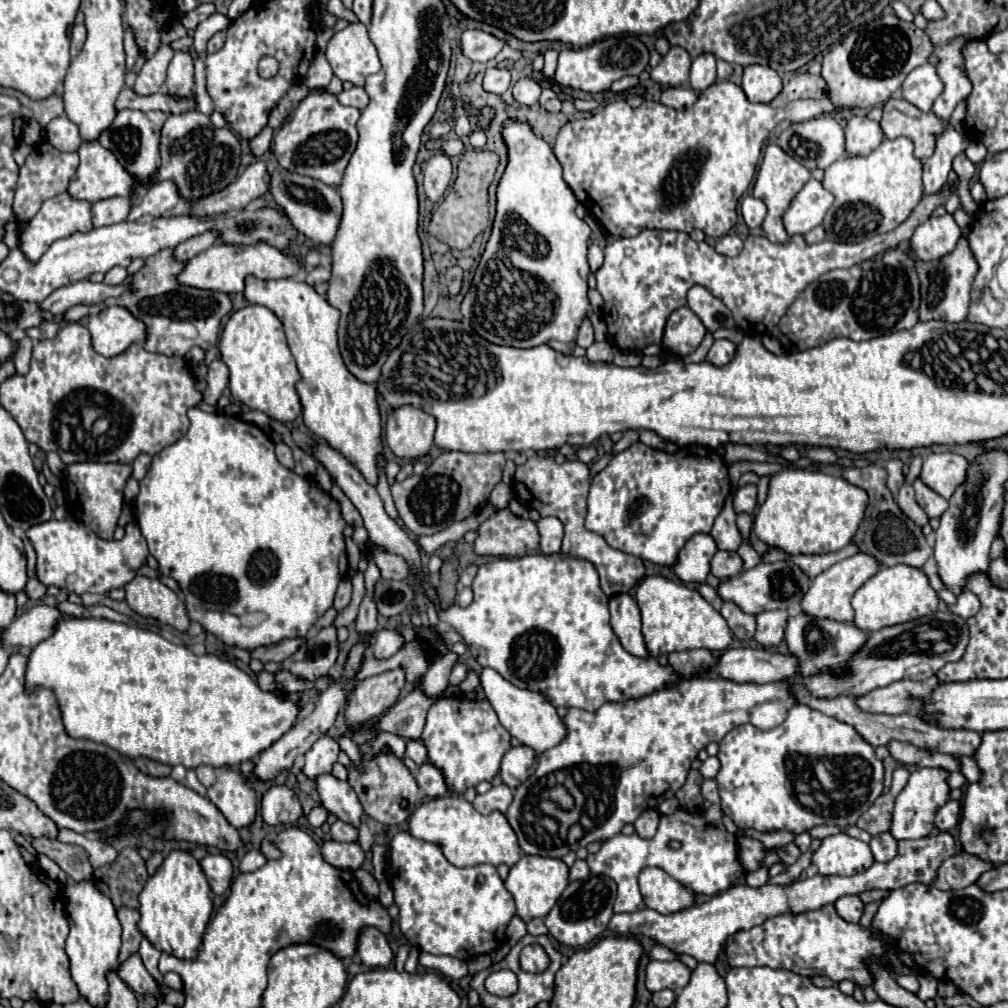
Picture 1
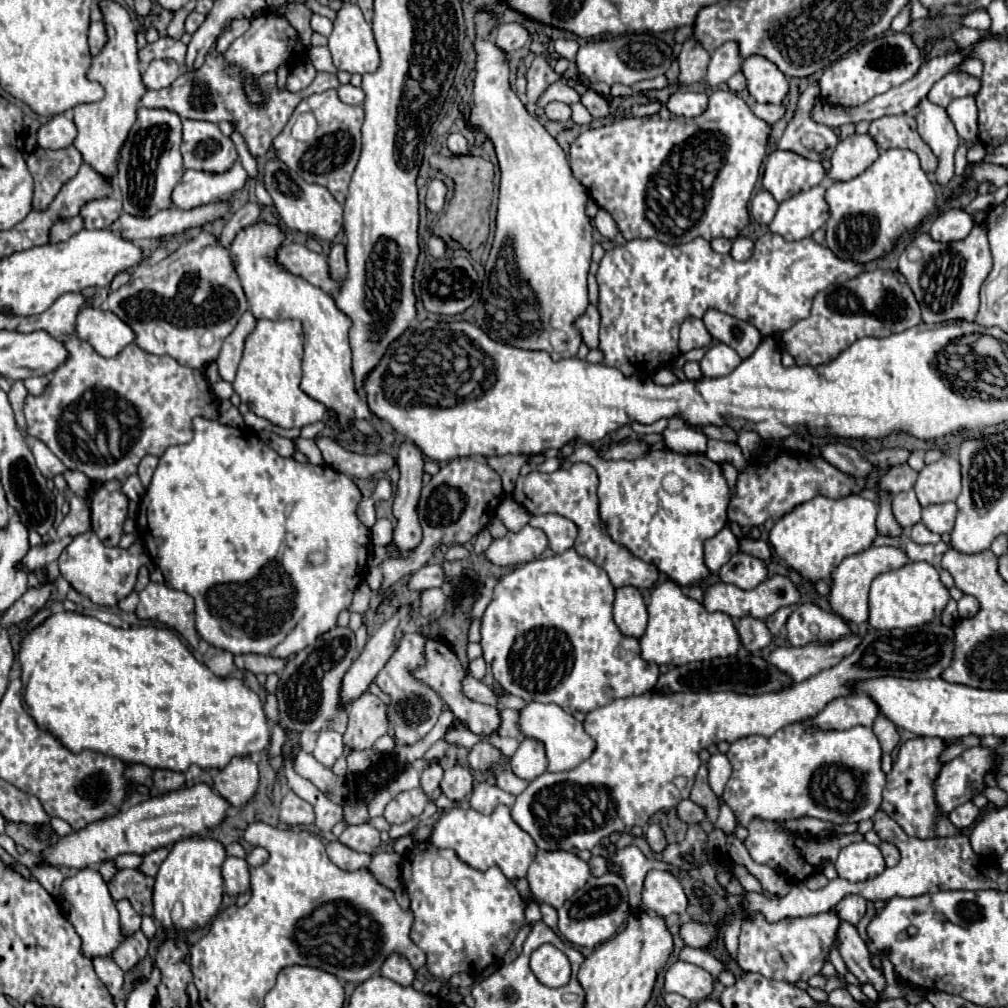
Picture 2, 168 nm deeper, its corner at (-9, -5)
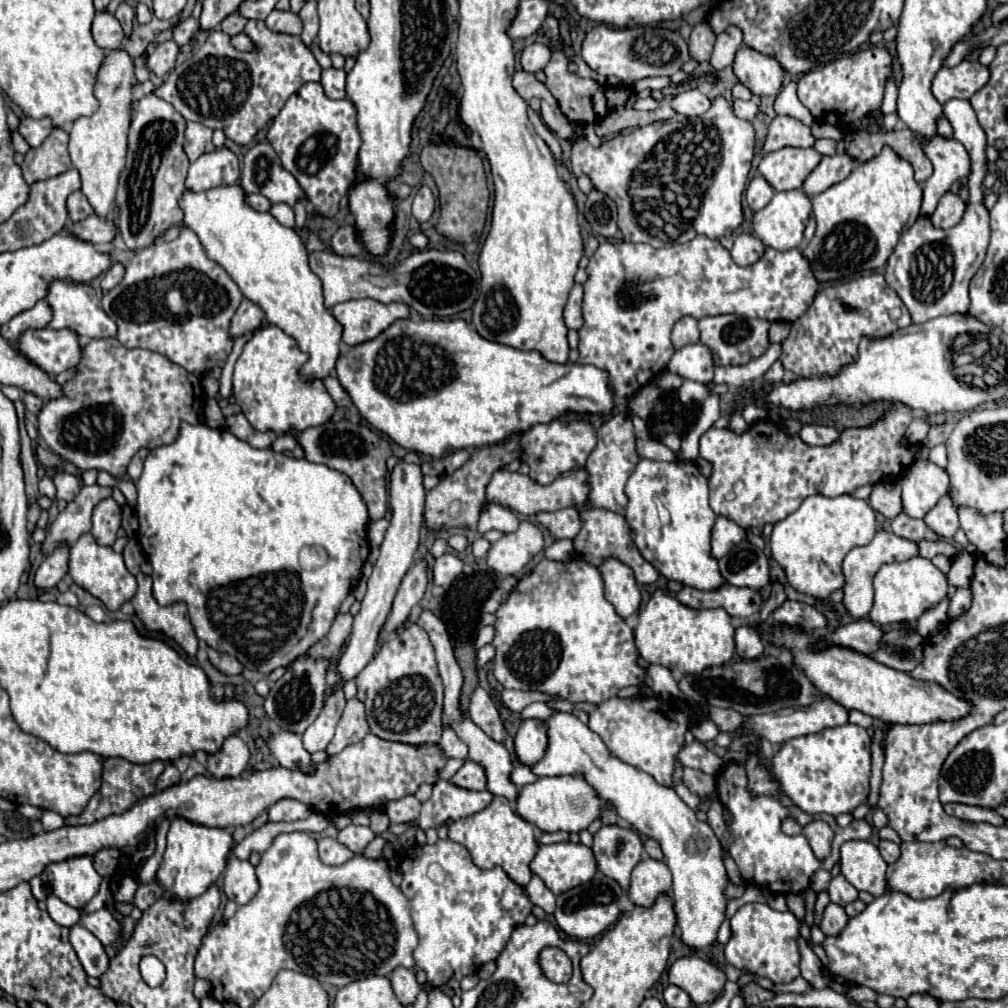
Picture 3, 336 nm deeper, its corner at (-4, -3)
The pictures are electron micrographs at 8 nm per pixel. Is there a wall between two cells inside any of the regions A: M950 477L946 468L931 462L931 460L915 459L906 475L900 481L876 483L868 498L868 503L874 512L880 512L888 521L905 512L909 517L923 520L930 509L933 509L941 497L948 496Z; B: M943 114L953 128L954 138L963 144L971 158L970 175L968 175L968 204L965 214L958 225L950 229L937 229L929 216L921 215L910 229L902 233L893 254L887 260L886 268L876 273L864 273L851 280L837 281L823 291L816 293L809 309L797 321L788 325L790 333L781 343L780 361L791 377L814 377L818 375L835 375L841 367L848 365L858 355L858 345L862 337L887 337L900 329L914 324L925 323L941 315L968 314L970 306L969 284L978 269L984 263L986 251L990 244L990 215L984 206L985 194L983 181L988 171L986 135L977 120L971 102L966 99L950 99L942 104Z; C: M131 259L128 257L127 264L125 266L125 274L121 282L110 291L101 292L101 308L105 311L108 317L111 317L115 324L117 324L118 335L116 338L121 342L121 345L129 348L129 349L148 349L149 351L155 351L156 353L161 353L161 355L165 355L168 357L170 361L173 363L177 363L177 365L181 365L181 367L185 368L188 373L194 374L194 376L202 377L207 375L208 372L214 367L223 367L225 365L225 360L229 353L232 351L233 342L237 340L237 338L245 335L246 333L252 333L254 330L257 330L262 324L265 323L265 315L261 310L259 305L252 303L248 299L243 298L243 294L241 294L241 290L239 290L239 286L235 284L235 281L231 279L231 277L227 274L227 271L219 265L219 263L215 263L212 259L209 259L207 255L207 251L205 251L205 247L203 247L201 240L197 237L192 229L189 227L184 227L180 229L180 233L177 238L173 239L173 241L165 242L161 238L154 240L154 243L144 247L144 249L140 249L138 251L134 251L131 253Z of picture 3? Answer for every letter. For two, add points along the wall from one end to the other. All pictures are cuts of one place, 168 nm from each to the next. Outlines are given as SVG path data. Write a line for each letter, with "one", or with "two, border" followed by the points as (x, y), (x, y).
A: two, border (900, 481), (901, 496), (903, 511)
B: two, border (883, 271), (885, 281), (897, 293), (906, 307), (912, 322)
C: two, border (244, 298), (240, 301), (228, 324), (227, 333), (233, 340)

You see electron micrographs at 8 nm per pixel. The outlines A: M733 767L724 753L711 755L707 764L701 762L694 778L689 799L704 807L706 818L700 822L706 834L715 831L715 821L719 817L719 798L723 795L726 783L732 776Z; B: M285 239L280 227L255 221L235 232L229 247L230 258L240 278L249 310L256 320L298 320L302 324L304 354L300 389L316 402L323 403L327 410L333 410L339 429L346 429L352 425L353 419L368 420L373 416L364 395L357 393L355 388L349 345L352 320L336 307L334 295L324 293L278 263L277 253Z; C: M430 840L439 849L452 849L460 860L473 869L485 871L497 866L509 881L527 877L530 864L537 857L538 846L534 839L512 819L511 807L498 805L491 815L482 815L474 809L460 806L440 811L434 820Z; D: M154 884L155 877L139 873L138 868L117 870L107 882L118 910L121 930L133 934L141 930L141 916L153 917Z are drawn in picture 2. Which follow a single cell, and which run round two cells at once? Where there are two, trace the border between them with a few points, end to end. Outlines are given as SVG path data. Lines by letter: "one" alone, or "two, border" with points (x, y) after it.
A: two, border (707, 764), (707, 781), (711, 790), (718, 798)
B: one
C: one
D: two, border (115, 902), (119, 898), (125, 898), (140, 916)

